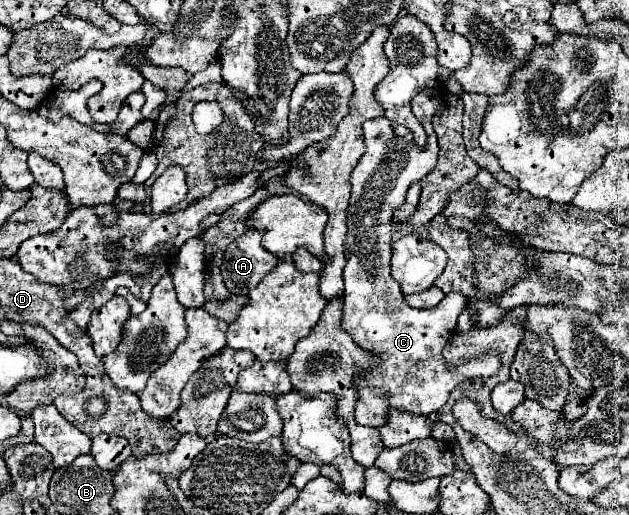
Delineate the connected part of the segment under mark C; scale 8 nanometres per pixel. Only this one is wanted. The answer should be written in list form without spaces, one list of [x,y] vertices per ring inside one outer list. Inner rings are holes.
[[[423,89],[417,93],[411,102],[413,115],[423,125],[427,136],[427,149],[419,149],[413,143],[413,135],[407,127],[391,123],[389,119],[369,119],[363,123],[363,137],[365,137],[365,155],[359,159],[355,169],[351,171],[349,183],[351,183],[351,199],[349,199],[349,211],[347,211],[347,265],[343,269],[343,281],[345,281],[345,305],[343,305],[343,329],[353,337],[353,341],[369,351],[379,355],[379,365],[371,367],[369,371],[353,377],[353,387],[359,395],[355,405],[355,419],[359,425],[367,427],[381,427],[387,421],[387,411],[393,405],[399,411],[407,411],[413,415],[429,415],[439,411],[445,401],[449,399],[449,393],[463,381],[473,377],[491,377],[501,367],[497,353],[483,353],[476,359],[457,367],[447,369],[443,361],[443,347],[449,341],[451,333],[455,331],[457,317],[467,305],[467,297],[459,293],[449,293],[443,297],[443,301],[431,309],[413,309],[405,303],[399,283],[391,277],[391,223],[393,223],[393,211],[399,209],[399,205],[405,199],[405,193],[411,183],[421,181],[437,163],[437,135],[431,127],[431,119],[435,109],[439,107],[441,91],[439,89]]]

